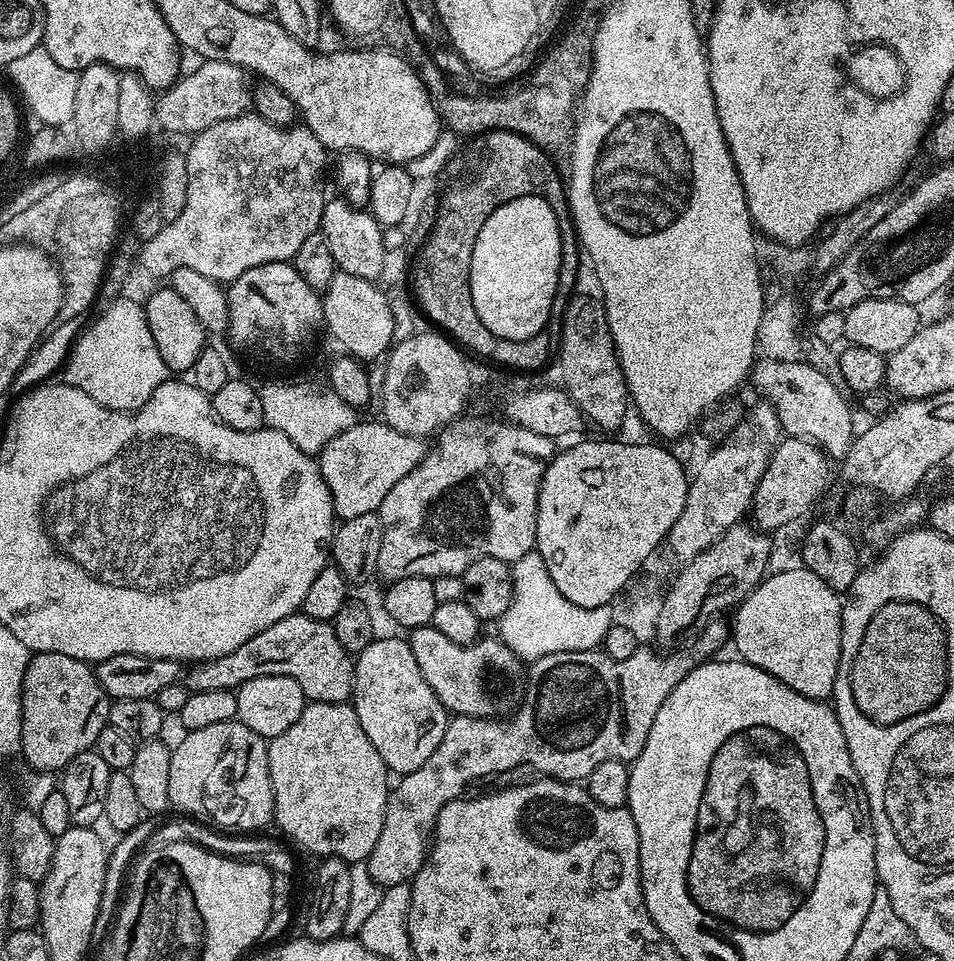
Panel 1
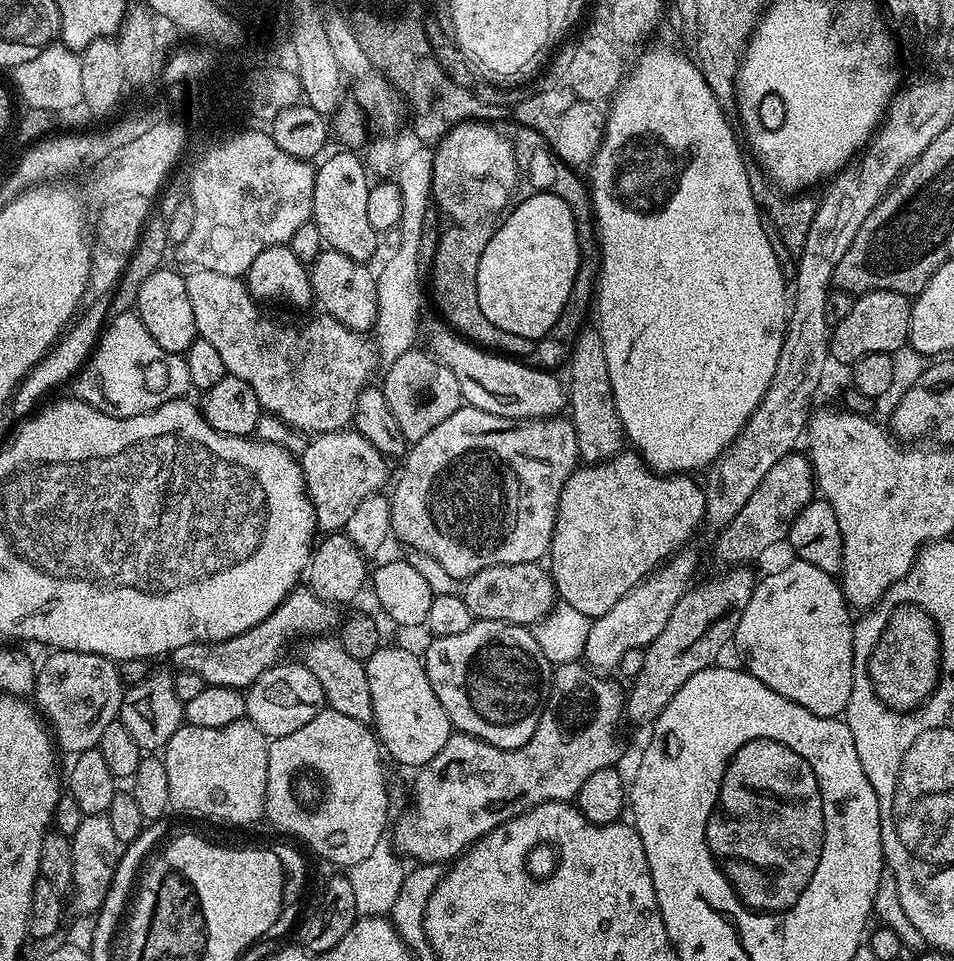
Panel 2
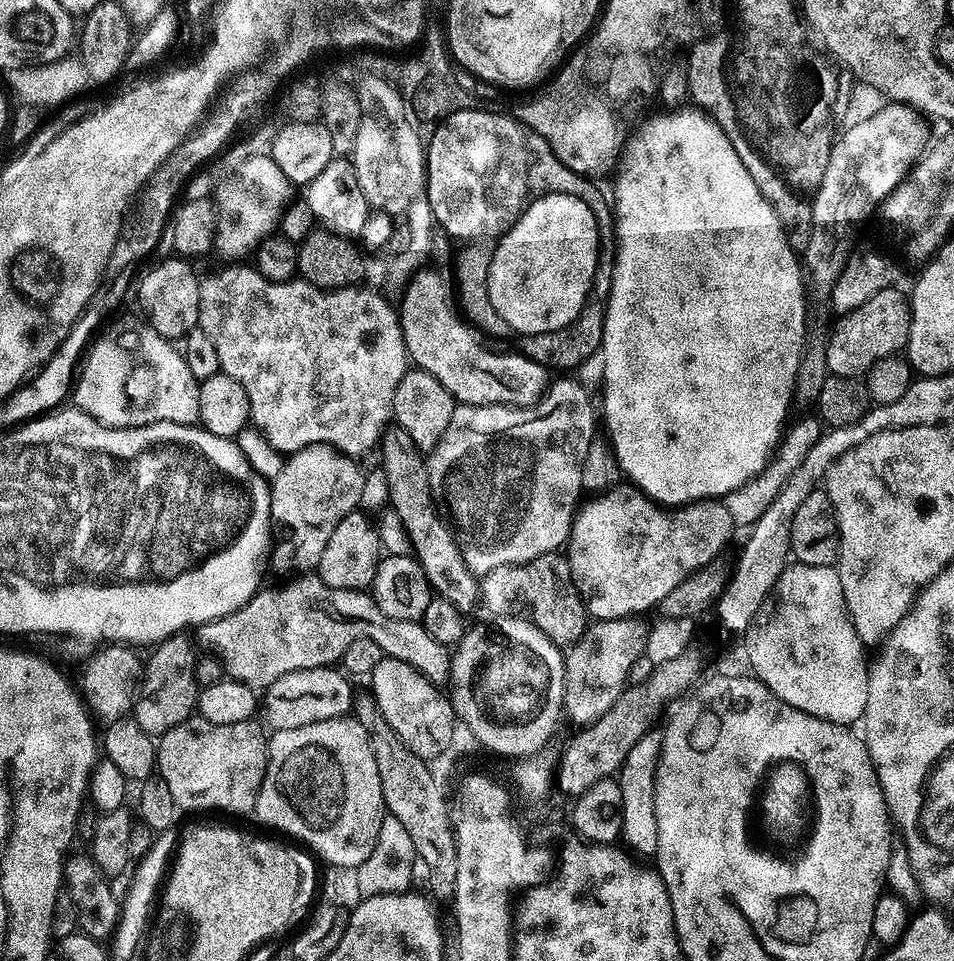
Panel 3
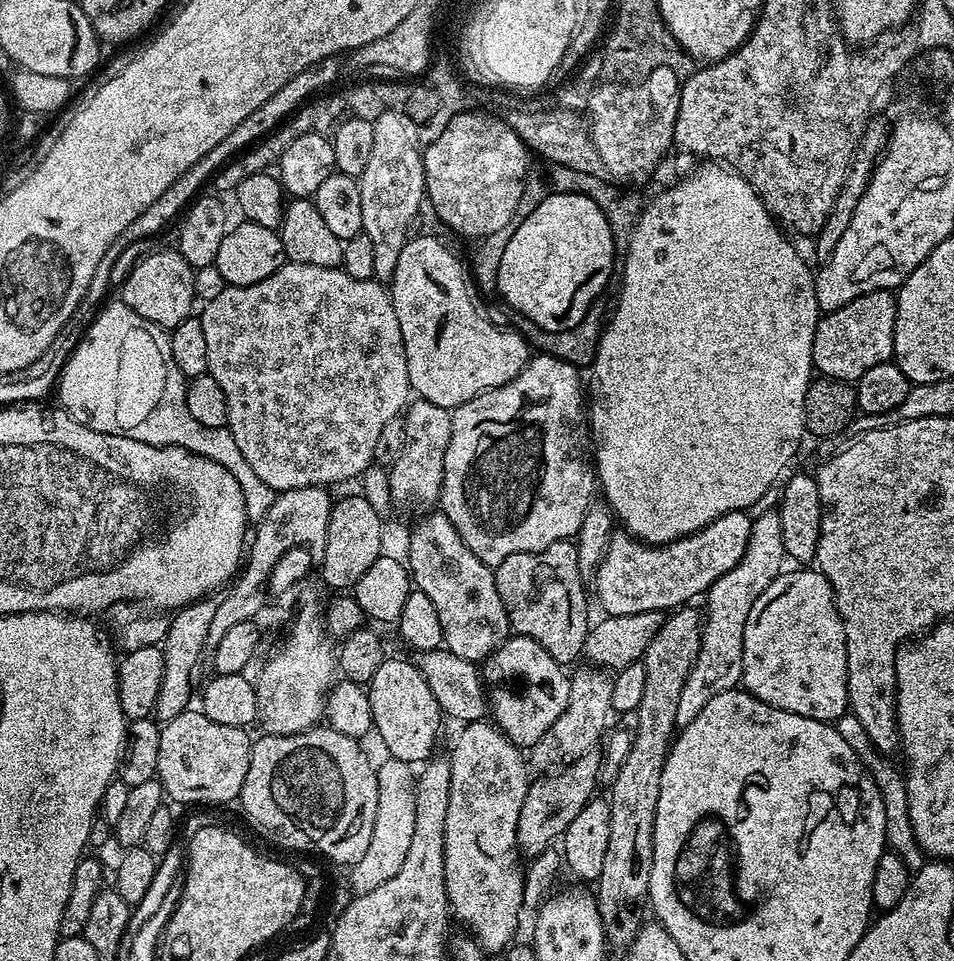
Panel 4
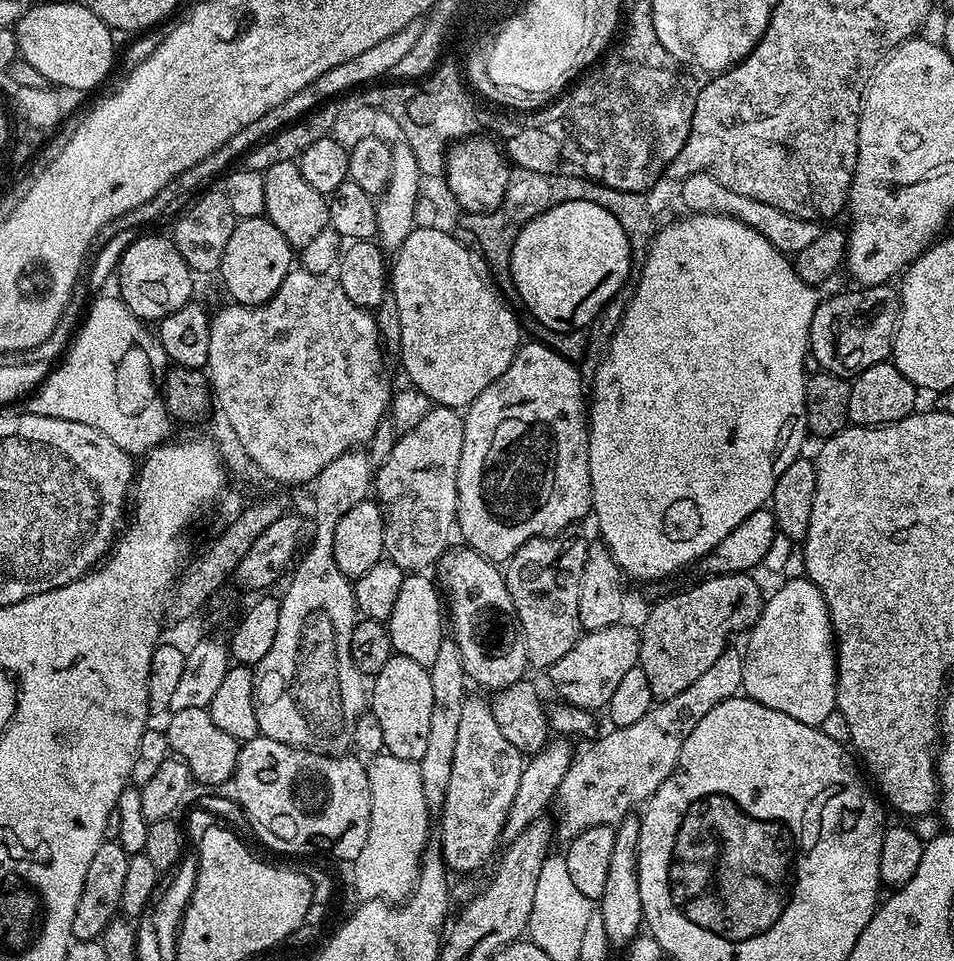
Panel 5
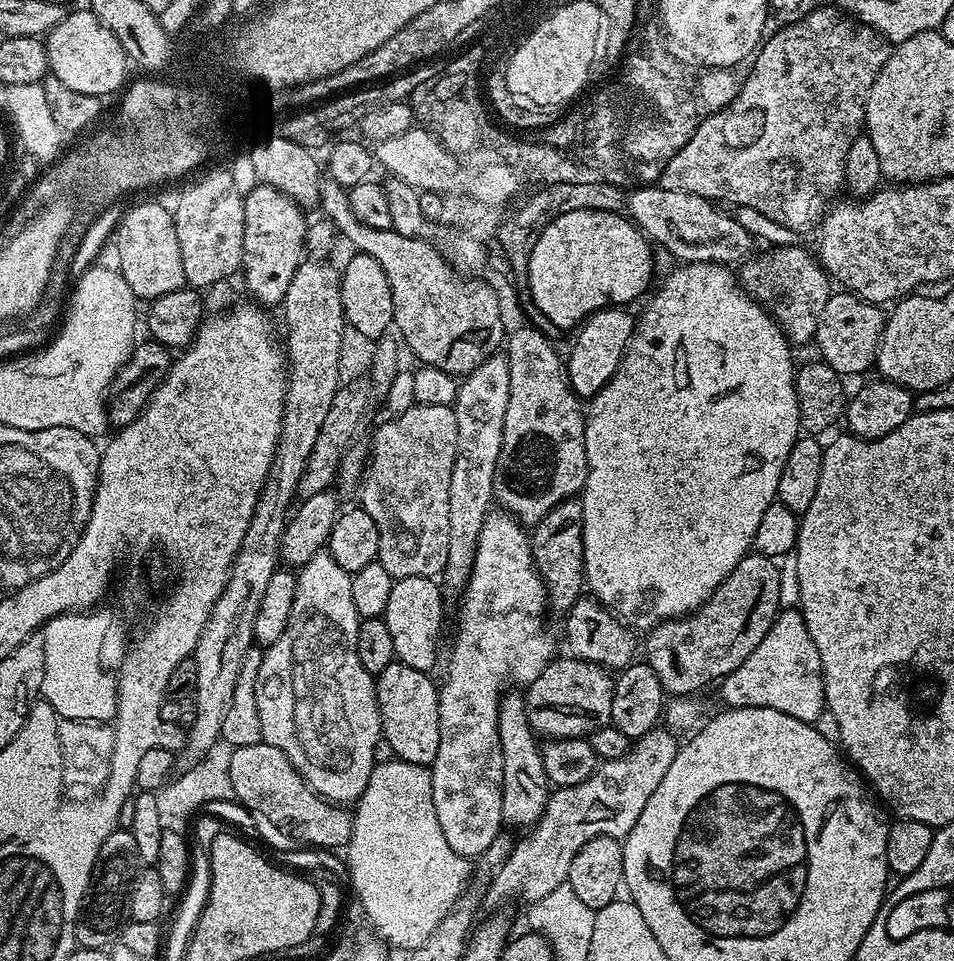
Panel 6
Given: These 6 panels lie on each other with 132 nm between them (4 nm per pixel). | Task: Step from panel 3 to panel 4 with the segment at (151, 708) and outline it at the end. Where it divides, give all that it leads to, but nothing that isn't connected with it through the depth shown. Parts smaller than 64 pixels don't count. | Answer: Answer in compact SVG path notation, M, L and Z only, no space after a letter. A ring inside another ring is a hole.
M212 598L196 600L179 609L170 619L170 630L162 645L164 654L164 669L162 670L162 686L158 690L158 702L154 711L157 721L167 722L178 718L178 714L189 711L188 699L192 696L192 679L196 676L196 667L200 659L205 659L207 632L213 621L217 601Z

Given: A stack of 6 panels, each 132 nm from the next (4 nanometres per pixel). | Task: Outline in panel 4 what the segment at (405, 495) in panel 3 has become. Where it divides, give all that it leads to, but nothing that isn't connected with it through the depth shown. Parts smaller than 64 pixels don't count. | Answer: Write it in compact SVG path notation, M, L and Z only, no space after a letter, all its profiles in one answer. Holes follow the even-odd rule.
M435 510L424 516L412 528L408 536L408 560L406 567L413 585L438 610L438 622L442 622L443 647L473 662L483 662L492 651L503 644L510 632L508 615L498 594L496 573L483 564L462 542L458 530L446 518L443 511Z

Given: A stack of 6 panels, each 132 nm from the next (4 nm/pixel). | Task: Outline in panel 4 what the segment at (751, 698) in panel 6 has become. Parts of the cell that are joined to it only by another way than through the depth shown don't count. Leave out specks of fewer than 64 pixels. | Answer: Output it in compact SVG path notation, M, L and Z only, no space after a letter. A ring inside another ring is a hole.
M796 570L800 572L788 571L781 571L780 576L774 578L774 582L770 582L770 586L766 586L766 590L762 590L758 602L754 602L754 606L750 610L750 618L746 618L746 634L744 635L744 649L742 650L742 670L744 671L742 684L753 696L757 696L762 702L766 702L778 710L802 714L806 718L814 718L815 720L835 722L840 716L849 711L846 630L844 629L842 618L836 609L836 595L832 592L832 583L819 570L813 570L813 572L808 572L812 570Z

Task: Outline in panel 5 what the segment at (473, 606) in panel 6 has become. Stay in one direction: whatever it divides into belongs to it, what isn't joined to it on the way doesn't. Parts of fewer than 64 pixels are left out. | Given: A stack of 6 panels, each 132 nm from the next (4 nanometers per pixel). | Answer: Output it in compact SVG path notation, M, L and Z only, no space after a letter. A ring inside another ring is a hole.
M469 699L462 706L462 719L458 726L458 742L454 745L454 770L450 770L450 786L446 789L446 802L439 816L442 820L439 845L444 853L444 863L453 873L472 872L480 868L488 859L493 859L492 851L496 843L501 843L504 823L510 814L510 802L518 794L518 782L522 778L525 757L506 742L506 734L494 722L494 714L487 703Z

